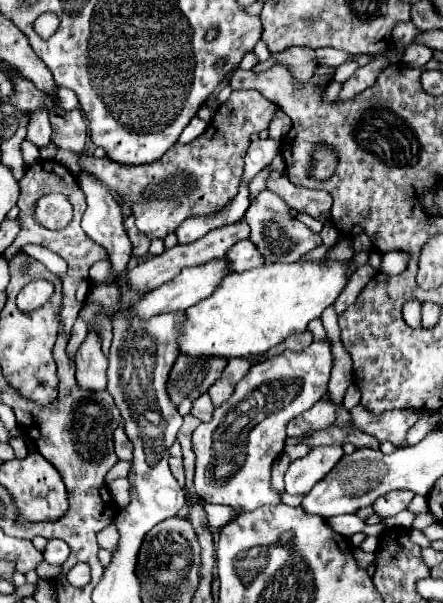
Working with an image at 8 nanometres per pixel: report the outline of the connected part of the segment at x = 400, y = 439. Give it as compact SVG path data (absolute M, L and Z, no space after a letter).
M362 404L354 406L350 414L356 428L376 436L380 442L390 440L398 448L404 446L404 436L418 418L416 410L386 410L384 414L372 414L370 410L364 410Z

